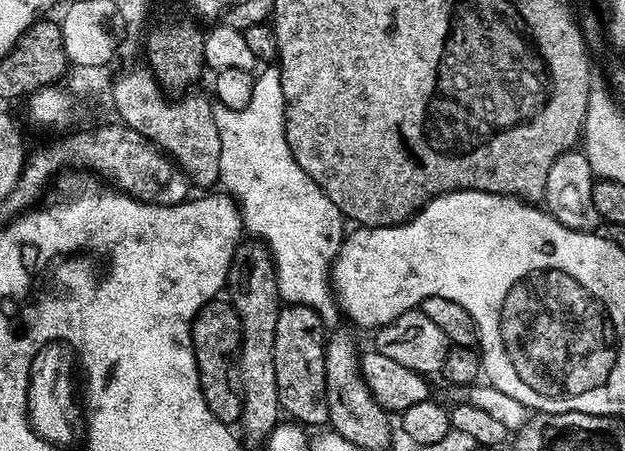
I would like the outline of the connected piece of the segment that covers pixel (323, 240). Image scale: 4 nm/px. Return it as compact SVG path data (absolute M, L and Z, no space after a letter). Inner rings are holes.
M276 65L265 67L268 68L261 75L255 76L256 84L250 97L250 105L239 109L219 103L213 106L219 137L219 182L224 183L223 190L236 200L240 217L244 220L244 231L259 239L272 252L281 300L285 304L309 306L316 311L325 328L336 329L341 326L342 312L332 290L330 272L332 263L344 244L346 220L338 205L334 205L334 201L330 201L330 197L322 193L322 189L303 171L298 161L294 161L284 128L284 94L280 69Z

